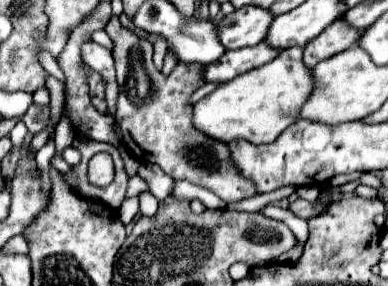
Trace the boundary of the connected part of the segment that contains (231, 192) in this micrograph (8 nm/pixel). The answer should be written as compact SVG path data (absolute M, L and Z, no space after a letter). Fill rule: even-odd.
M111 17L105 31L115 43L113 53L119 55L119 101L115 119L131 151L135 155L139 153L141 159L145 155L149 163L159 165L171 179L185 179L189 183L205 187L217 197L221 197L225 203L235 203L257 195L255 185L243 179L239 169L231 165L229 145L223 145L223 141L215 141L193 127L193 105L189 105L189 97L201 85L205 85L203 77L199 77L199 73L203 73L203 65L177 63L171 75L163 75L153 65L153 45L149 41L143 41L133 35L121 25L117 17Z

